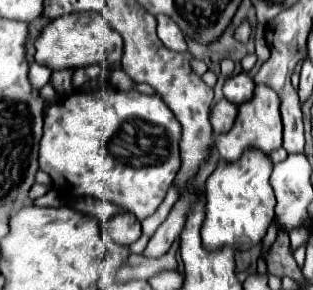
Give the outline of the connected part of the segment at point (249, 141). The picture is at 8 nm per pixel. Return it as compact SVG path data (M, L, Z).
M255 83L255 93L251 97L251 101L247 103L241 103L239 105L239 113L237 113L237 119L233 123L233 127L227 131L227 133L221 133L221 135L215 135L215 149L217 153L225 159L225 161L237 161L241 157L241 153L247 149L247 147L259 147L261 151L265 151L267 155L281 147L281 131L283 131L283 125L281 125L281 113L279 113L279 95L267 87L267 85L257 85Z

